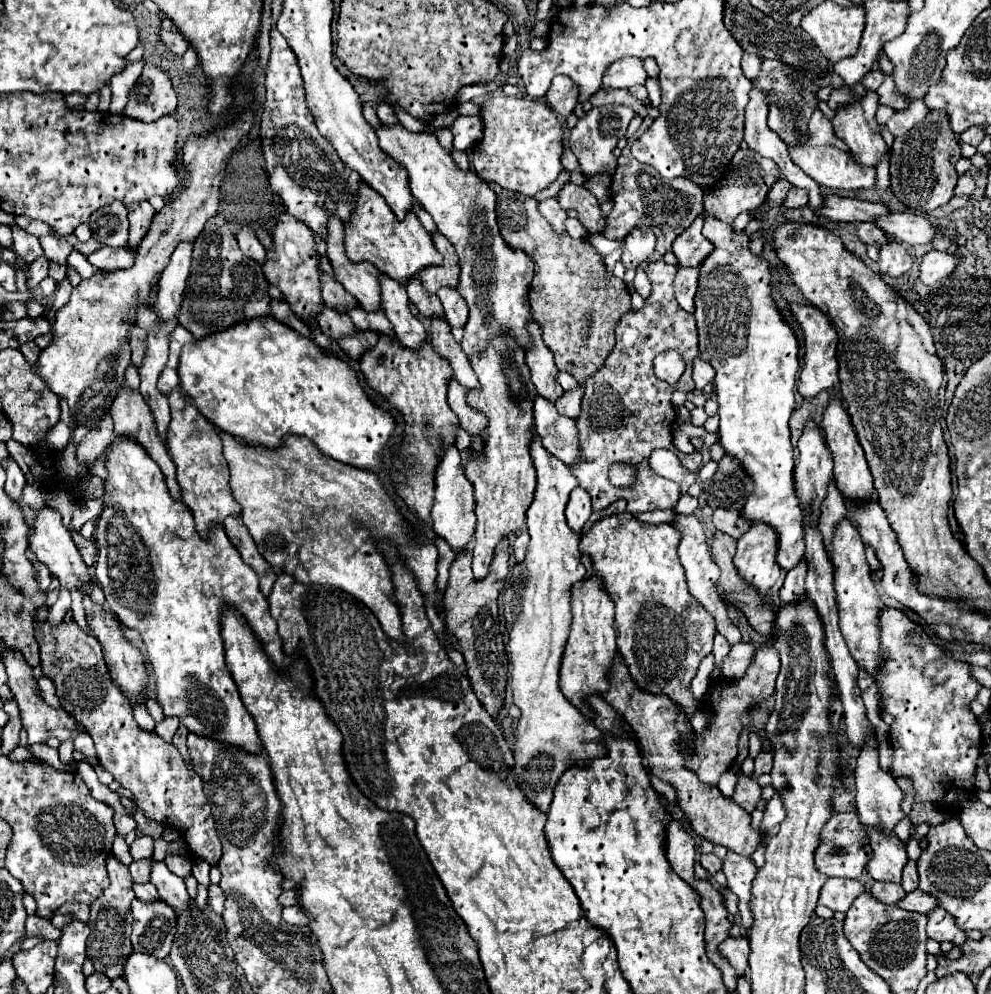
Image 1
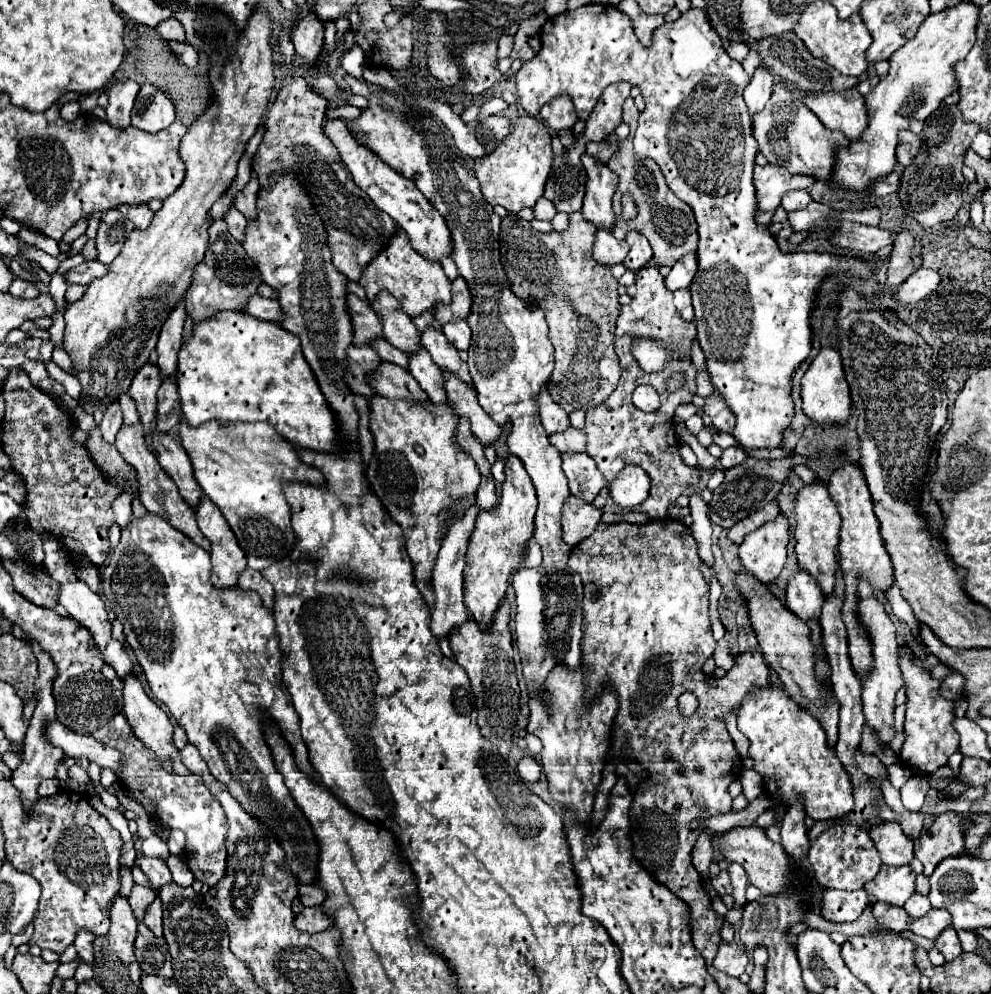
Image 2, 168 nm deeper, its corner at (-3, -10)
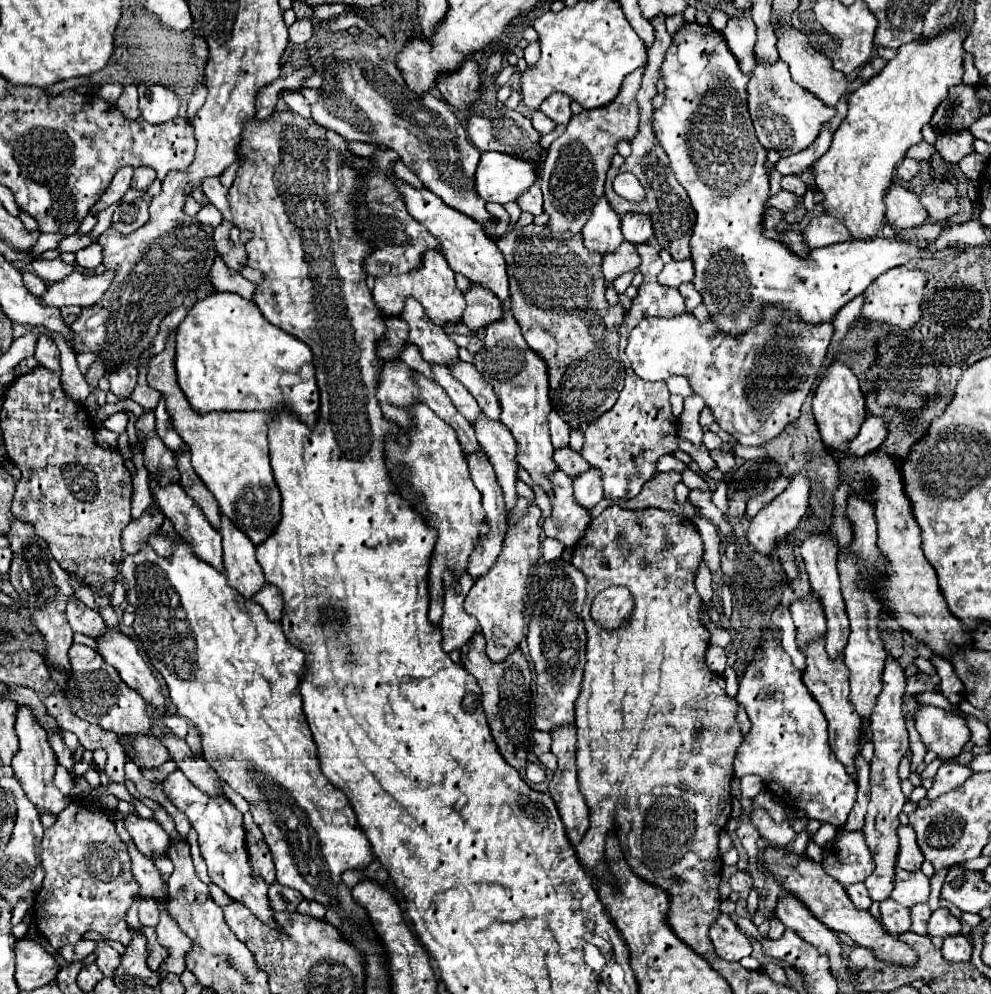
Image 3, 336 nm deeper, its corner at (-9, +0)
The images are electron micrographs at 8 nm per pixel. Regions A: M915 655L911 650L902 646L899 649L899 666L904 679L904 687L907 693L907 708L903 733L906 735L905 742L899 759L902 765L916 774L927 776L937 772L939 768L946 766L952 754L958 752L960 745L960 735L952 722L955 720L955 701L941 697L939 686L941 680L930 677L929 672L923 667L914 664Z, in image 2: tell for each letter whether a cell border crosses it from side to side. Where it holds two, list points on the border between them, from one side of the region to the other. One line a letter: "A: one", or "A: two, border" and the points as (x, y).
A: one

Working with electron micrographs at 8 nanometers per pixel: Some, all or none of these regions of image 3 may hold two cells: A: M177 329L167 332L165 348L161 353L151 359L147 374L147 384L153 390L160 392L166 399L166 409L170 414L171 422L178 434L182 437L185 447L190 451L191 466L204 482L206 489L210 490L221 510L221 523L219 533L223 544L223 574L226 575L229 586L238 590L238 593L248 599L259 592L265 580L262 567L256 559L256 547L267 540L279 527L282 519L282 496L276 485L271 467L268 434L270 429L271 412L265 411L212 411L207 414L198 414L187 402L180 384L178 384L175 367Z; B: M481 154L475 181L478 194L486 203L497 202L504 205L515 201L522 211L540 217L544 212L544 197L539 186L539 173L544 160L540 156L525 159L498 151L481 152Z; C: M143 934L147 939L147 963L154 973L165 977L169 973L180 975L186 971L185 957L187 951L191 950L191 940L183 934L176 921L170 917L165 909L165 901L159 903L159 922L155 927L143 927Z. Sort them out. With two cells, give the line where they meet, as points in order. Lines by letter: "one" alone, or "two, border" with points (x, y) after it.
A: two, border (221, 513), (239, 529), (257, 546)
B: two, border (538, 181), (526, 191), (515, 201)
C: two, border (155, 927), (156, 939), (168, 953), (168, 958), (160, 967), (160, 973)

